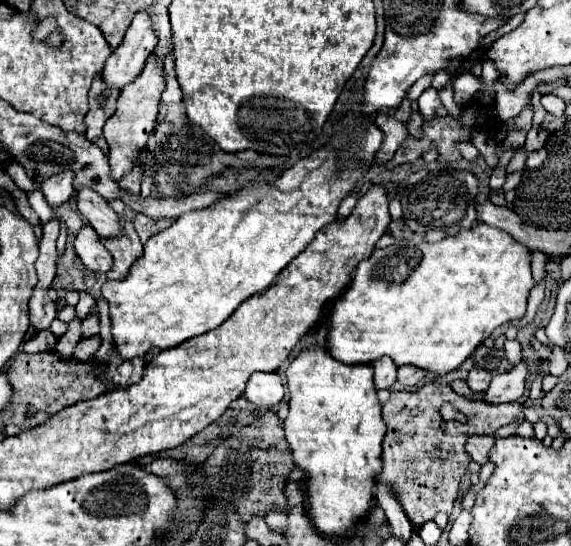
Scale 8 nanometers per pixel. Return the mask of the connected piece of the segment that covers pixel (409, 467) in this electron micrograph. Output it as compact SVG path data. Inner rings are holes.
M432 382L418 392L392 392L390 400L382 406L382 416L388 426L384 436L382 452L382 474L378 482L388 482L394 486L400 504L414 524L422 526L424 520L432 520L436 512L450 514L454 510L454 500L458 496L458 484L468 472L470 456L466 456L464 444L470 434L494 434L500 426L510 424L522 412L522 404L486 404L480 400L468 400L458 396L450 386ZM442 404L454 404L464 416L464 422L450 420L444 422L438 414Z

